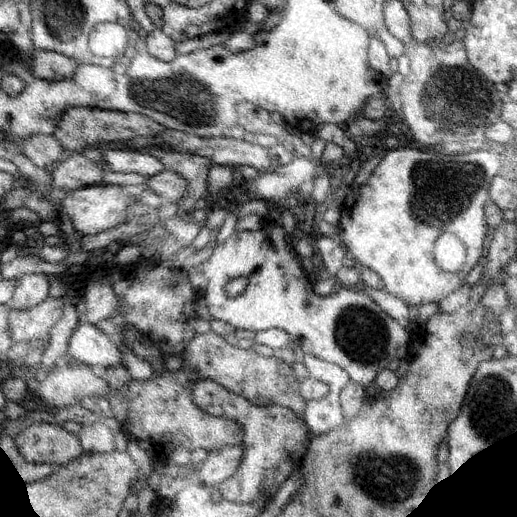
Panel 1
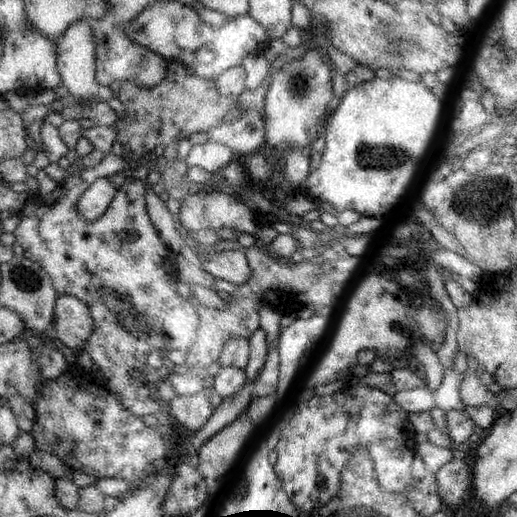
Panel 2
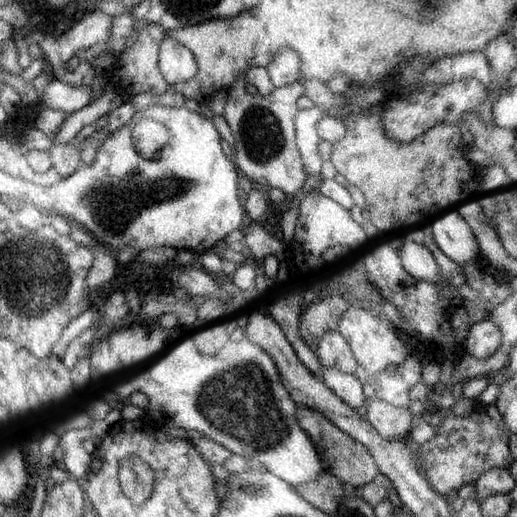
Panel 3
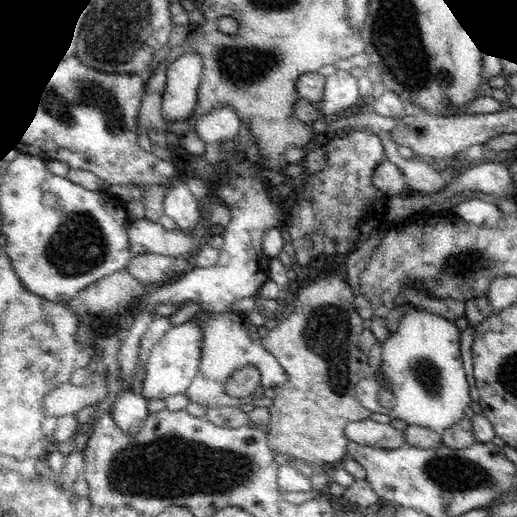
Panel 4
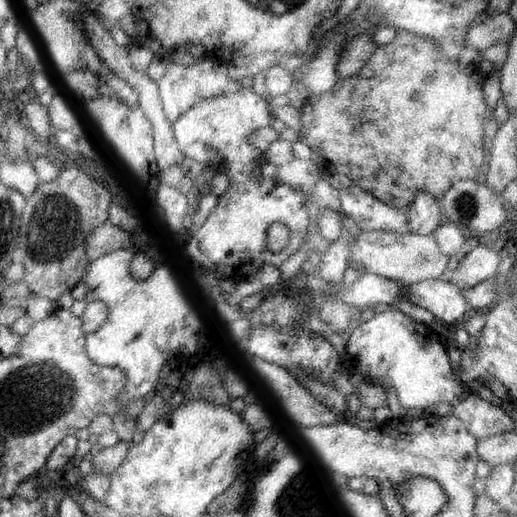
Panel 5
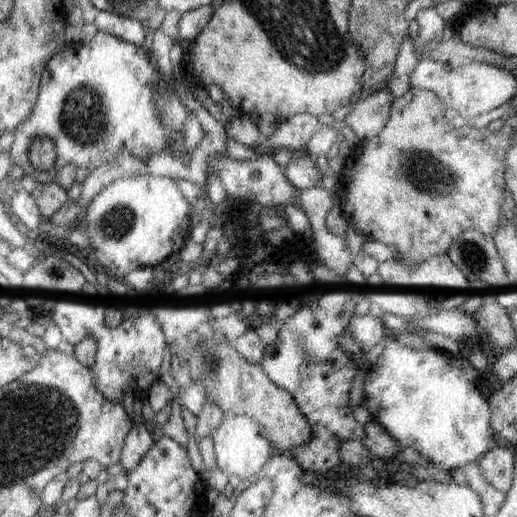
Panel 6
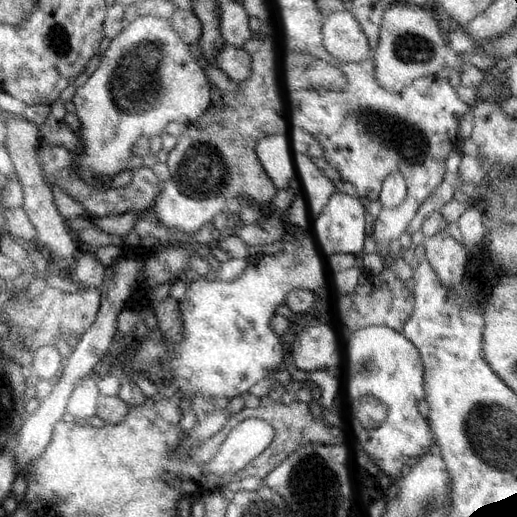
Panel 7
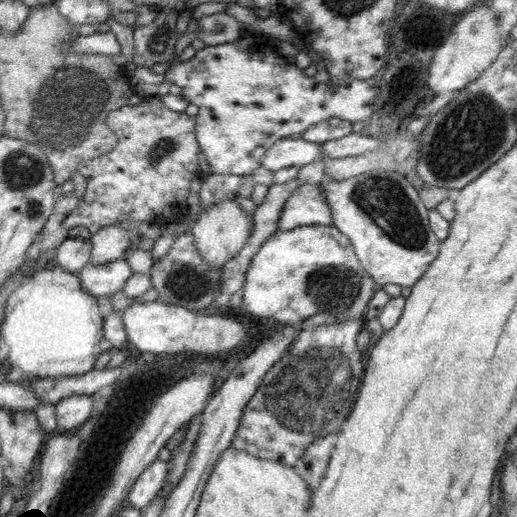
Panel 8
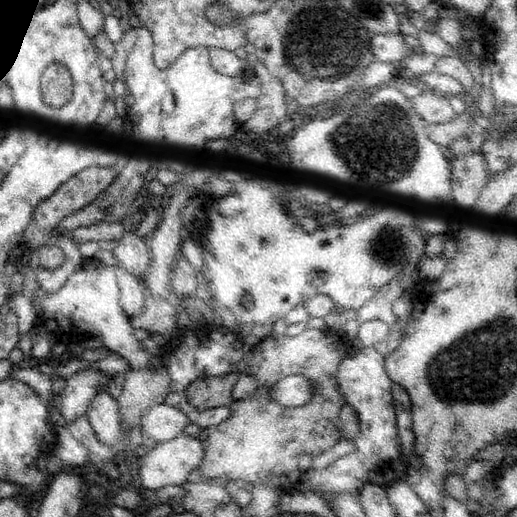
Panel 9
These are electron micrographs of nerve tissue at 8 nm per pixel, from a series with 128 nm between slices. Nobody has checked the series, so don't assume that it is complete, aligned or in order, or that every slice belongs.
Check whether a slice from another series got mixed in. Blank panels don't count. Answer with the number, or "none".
8

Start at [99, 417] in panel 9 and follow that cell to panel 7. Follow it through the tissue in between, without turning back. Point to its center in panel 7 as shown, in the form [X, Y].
[345, 40]

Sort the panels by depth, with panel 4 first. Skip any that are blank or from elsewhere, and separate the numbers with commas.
4, 7, 2, 3, 1, 9, 5, 6

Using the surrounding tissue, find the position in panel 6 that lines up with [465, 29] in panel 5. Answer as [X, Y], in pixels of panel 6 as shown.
[472, 95]

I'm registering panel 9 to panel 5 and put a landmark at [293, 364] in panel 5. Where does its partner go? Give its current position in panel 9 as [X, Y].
[112, 206]

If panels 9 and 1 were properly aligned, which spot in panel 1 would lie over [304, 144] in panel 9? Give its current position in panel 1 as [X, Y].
[392, 166]

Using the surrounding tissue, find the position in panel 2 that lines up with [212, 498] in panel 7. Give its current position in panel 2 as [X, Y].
[464, 23]

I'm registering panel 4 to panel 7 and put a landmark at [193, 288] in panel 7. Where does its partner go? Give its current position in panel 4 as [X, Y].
[294, 216]

